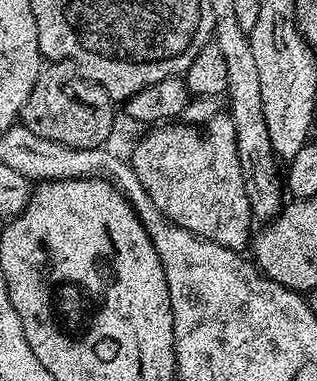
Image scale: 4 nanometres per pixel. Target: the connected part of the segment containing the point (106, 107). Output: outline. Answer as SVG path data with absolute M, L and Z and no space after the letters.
M54 60L46 64L33 83L30 97L20 111L20 124L49 141L71 145L72 148L104 146L113 131L114 100L106 90L81 74L69 60Z

